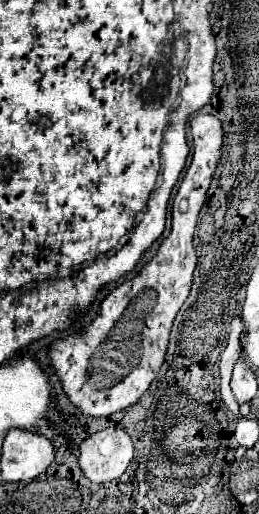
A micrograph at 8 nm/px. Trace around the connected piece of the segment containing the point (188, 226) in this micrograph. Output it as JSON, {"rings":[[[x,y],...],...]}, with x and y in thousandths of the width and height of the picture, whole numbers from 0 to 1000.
{"rings":[[[757,222],[734,237],[741,245],[741,265],[749,265],[749,304],[741,319],[718,331],[718,342],[687,366],[687,377],[672,381],[672,401],[664,401],[664,447],[649,463],[618,475],[610,494],[556,514],[556,521],[502,545],[479,545],[456,553],[440,564],[402,576],[386,588],[386,603],[371,619],[332,634],[317,634],[301,646],[278,646],[247,658],[208,661],[185,673],[185,704],[236,741],[239,755],[270,782],[340,809],[425,809],[456,798],[479,798],[510,790],[587,747],[587,739],[610,732],[618,712],[633,708],[633,689],[649,677],[649,654],[664,626],[710,591],[710,584],[734,572],[734,553],[741,553],[741,529],[757,521],[757,494],[749,494],[749,447],[757,447],[757,428],[764,412],[788,401],[795,389],[795,370],[811,362],[819,339],[834,331],[834,319],[849,311],[849,288],[857,288],[857,245],[849,233],[819,222]]]}

